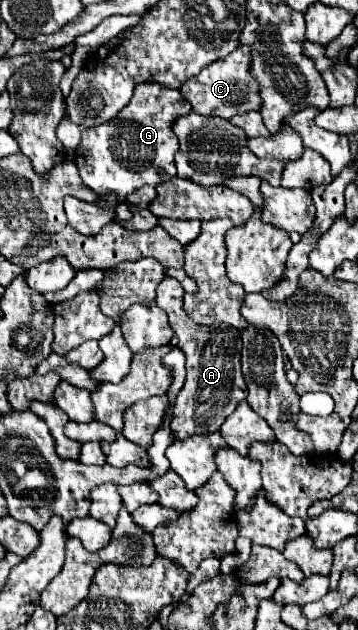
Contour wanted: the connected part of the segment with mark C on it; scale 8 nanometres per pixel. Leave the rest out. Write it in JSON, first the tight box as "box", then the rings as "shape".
{"box":[180,45,260,119],"shape":[[[242,45],[240,49],[232,51],[224,61],[214,61],[212,65],[204,67],[196,77],[180,87],[180,93],[190,101],[192,111],[200,115],[218,115],[224,119],[232,119],[234,115],[244,115],[248,111],[260,111],[260,85],[256,77],[250,73],[250,47]]]}

